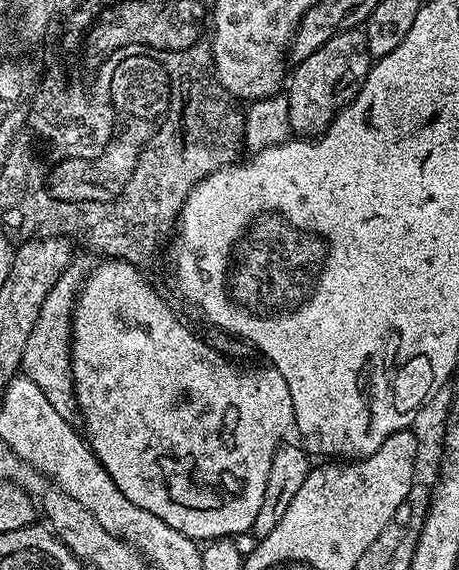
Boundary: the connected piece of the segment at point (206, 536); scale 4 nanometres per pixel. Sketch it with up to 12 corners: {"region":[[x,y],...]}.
{"region":[[135,264],[74,300],[70,364],[120,493],[249,532],[294,427],[273,370],[193,335]]}

